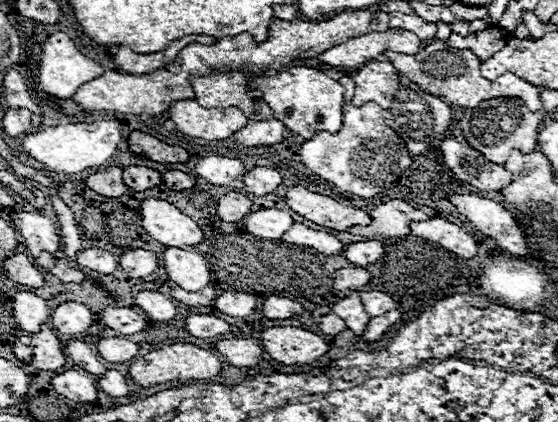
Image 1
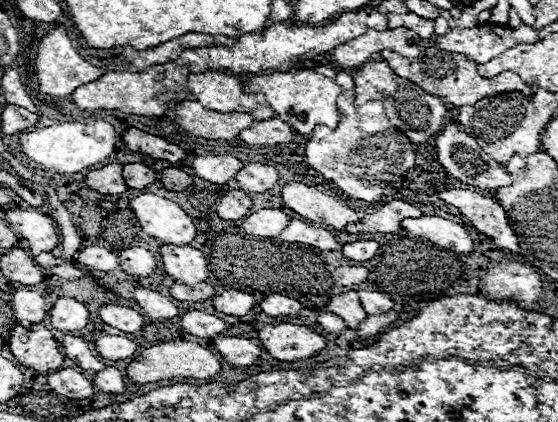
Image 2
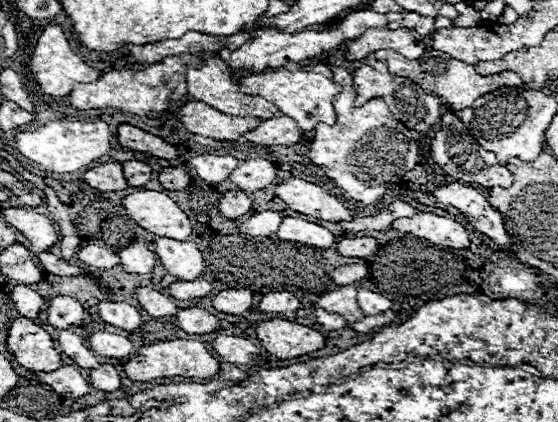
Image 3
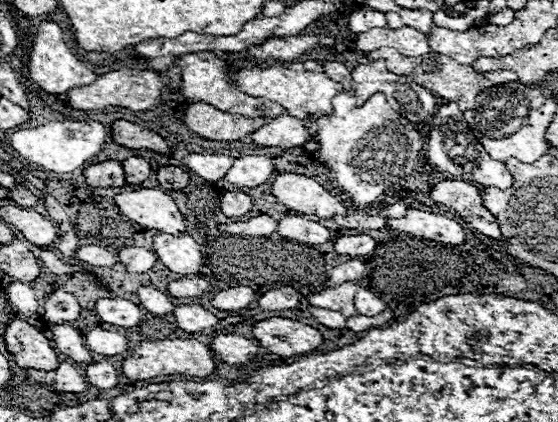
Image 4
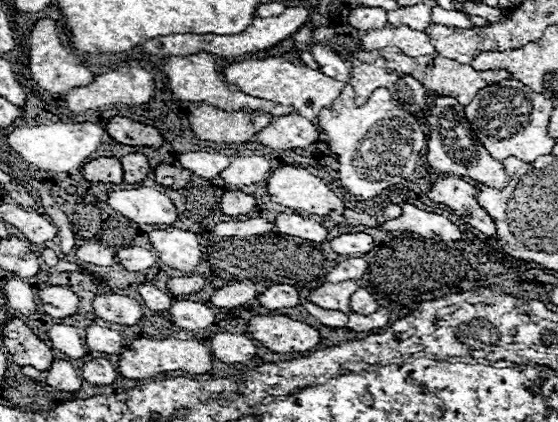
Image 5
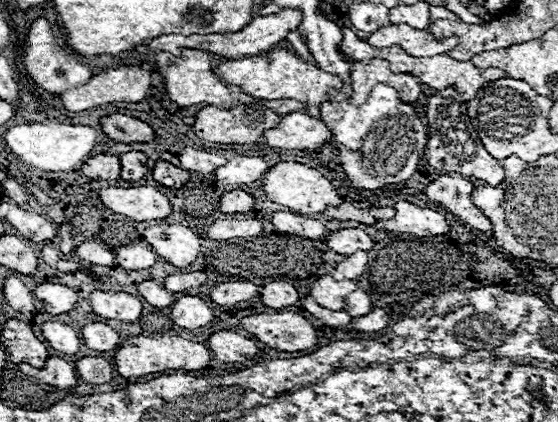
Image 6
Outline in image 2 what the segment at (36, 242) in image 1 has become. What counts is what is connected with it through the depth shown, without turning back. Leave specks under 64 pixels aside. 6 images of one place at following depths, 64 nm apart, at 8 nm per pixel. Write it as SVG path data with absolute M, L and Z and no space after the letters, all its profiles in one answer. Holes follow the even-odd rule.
M14 208L6 210L6 220L16 234L30 242L32 256L38 256L40 252L50 252L58 246L56 226L48 214L42 214L34 208Z

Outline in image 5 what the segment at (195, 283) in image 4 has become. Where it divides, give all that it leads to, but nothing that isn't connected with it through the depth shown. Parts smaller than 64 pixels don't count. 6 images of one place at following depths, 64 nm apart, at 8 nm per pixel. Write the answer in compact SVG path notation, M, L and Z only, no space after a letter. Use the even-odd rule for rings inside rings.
M180 276L180 278L170 278L166 282L166 288L170 290L170 294L174 296L186 296L186 294L194 294L198 290L204 288L204 278L202 276Z

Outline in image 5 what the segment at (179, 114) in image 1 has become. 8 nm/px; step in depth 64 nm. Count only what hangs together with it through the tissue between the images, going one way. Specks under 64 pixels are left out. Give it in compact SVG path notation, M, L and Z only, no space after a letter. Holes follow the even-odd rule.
M200 106L190 114L192 132L200 140L242 144L250 142L262 128L272 122L270 114L246 110L218 110L214 106Z

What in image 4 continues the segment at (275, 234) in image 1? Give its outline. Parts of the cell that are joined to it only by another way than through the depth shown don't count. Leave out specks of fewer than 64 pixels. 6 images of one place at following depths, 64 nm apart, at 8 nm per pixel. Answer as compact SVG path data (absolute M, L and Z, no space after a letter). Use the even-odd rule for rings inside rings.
M262 214L262 216L252 216L246 222L230 222L230 224L220 224L220 232L228 232L234 236L268 236L276 232L278 220Z

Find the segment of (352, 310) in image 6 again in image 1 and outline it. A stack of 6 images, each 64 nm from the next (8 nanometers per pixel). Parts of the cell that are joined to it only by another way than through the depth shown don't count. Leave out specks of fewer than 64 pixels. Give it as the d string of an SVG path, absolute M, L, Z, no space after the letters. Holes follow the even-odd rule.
M372 290L372 292L360 292L360 300L362 300L362 304L364 304L364 308L366 308L366 312L368 312L370 318L382 316L384 312L396 308L396 302L388 294L376 292L376 290Z

